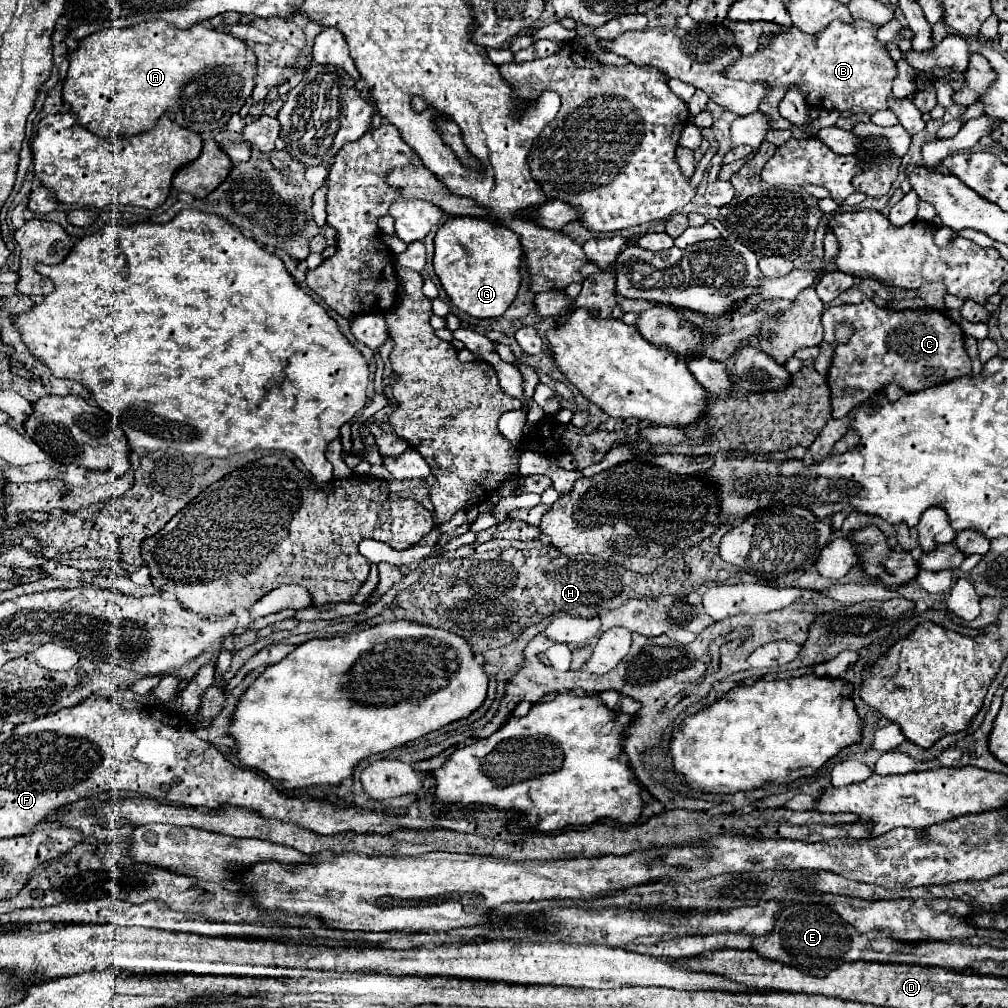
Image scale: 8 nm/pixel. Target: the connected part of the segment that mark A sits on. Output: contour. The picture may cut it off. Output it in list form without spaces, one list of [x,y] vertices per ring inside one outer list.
[[[141,22],[123,30],[101,30],[83,42],[69,58],[69,72],[63,84],[63,100],[79,116],[81,126],[95,134],[139,134],[151,128],[157,118],[169,114],[179,126],[197,134],[219,132],[229,118],[241,110],[253,92],[257,58],[255,52],[237,36],[209,30],[195,24],[187,30],[175,30],[167,22]]]

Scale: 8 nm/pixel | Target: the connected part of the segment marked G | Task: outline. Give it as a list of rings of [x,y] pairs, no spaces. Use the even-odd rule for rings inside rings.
[[[455,216],[443,222],[435,234],[433,268],[453,306],[473,318],[501,316],[521,284],[519,236],[505,226],[475,216]]]

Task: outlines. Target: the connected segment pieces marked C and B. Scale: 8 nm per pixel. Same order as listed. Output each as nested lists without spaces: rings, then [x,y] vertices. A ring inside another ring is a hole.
[[[871,300],[861,302],[861,304],[841,304],[841,306],[831,306],[823,312],[821,324],[825,328],[825,342],[835,344],[835,358],[827,374],[829,390],[831,390],[831,406],[833,406],[833,418],[843,418],[847,416],[857,404],[869,400],[875,390],[887,384],[897,384],[905,392],[919,392],[931,386],[941,386],[947,384],[955,378],[971,374],[971,358],[965,352],[963,346],[963,330],[959,324],[955,324],[949,316],[933,310],[933,308],[919,308],[919,310],[903,310],[895,312],[889,308],[879,308]],[[841,322],[847,322],[853,326],[853,334],[849,342],[837,344],[835,330]]]
[[[725,20],[725,24],[735,32],[735,42],[739,44],[743,56],[733,62],[725,70],[727,76],[735,80],[745,82],[767,82],[771,92],[765,96],[765,100],[759,106],[759,112],[767,114],[773,124],[771,130],[787,130],[791,127],[790,121],[784,119],[777,108],[781,98],[785,96],[789,86],[801,86],[805,100],[813,108],[827,108],[827,110],[851,110],[853,114],[869,114],[873,116],[879,110],[887,110],[887,98],[891,96],[891,82],[897,76],[895,62],[889,56],[889,50],[885,48],[885,42],[877,40],[879,26],[871,26],[871,22],[853,20],[853,22],[831,22],[827,28],[821,30],[821,34],[803,34],[795,26],[779,26],[775,22],[731,22]]]

